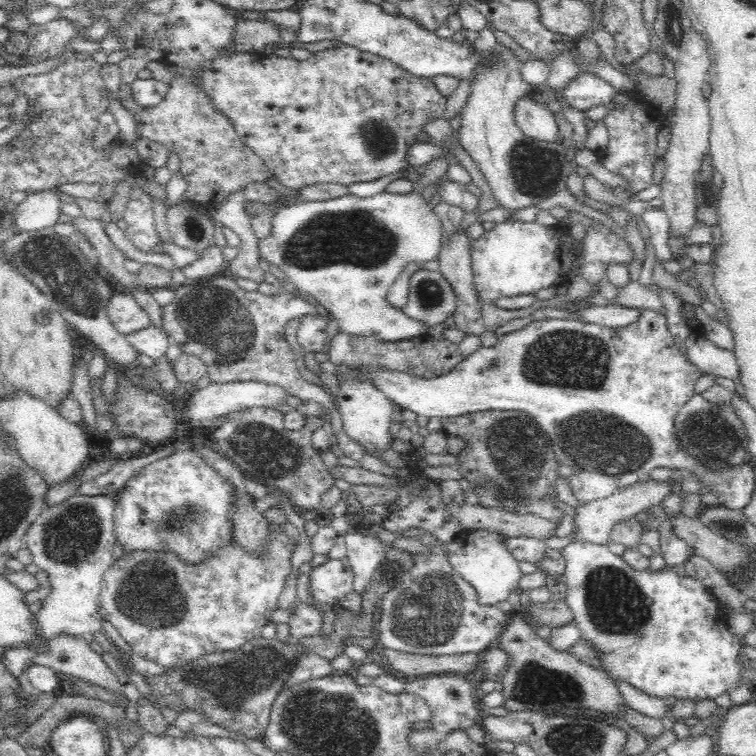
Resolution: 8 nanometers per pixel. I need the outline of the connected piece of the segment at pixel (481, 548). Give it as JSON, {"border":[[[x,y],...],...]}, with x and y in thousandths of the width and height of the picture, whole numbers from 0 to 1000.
{"border":[[[616,700],[602,717],[591,721],[597,745],[634,784],[635,800],[659,800],[687,775],[692,758],[685,750],[687,741],[677,737],[669,717],[672,710],[656,704]]]}

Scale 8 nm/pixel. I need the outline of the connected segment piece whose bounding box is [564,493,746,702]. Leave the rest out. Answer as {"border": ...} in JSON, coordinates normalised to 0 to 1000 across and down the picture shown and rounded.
{"border":[[[889,652],[876,664],[881,685],[864,688],[858,681],[853,683],[873,713],[876,745],[869,751],[839,751],[820,735],[810,733],[802,720],[771,714],[751,720],[746,728],[750,745],[747,799],[757,810],[757,825],[765,844],[778,851],[783,865],[788,866],[788,886],[812,898],[817,907],[831,907],[860,925],[918,929],[946,925],[962,914],[966,918],[987,881],[974,873],[980,854],[976,843],[962,833],[959,804],[947,787],[926,767],[894,757],[894,749],[905,749],[913,737],[910,720],[894,705],[894,687],[902,677],[903,663],[902,657]]]}

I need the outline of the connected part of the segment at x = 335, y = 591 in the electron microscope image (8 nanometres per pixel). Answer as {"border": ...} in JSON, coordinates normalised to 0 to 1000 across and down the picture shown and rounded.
{"border":[[[437,739],[411,755],[411,794],[422,802],[440,799],[452,786],[467,780],[467,759],[460,739]]]}

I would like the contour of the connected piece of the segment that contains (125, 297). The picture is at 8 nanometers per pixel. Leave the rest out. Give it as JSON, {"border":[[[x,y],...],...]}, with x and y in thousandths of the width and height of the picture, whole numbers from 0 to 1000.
{"border":[[[151,389],[143,401],[146,427],[159,442],[169,442],[196,434],[200,429],[196,414],[181,401],[175,389]]]}

